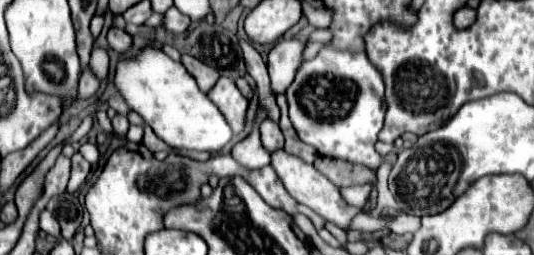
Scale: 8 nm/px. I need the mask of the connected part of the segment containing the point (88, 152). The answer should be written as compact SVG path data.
M83 143L83 145L79 147L79 153L81 153L91 165L97 165L97 161L99 161L99 149L97 149L97 145L93 145L93 143Z

